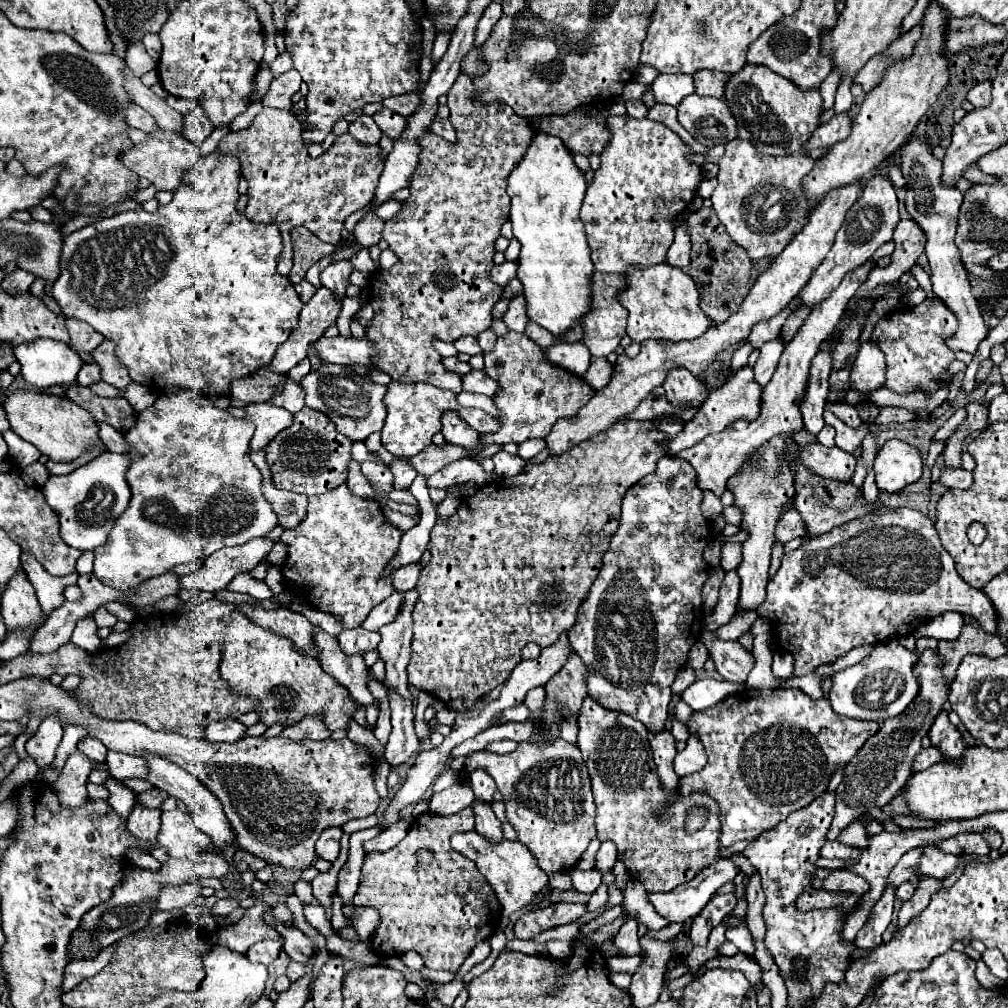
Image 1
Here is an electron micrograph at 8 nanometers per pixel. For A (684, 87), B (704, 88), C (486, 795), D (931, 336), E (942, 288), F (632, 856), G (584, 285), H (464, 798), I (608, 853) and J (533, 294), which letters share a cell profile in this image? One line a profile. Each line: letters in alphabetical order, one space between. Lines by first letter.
A
B
C
D
E
F
G J
H
I

